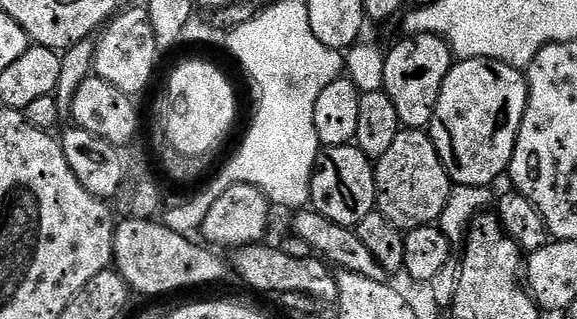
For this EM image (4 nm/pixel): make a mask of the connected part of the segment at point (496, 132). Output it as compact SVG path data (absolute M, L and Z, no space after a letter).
M458 60L444 78L440 94L448 94L444 100L452 104L452 126L460 126L460 144L474 144L474 164L476 180L478 174L486 174L497 181L509 169L510 159L518 141L518 131L526 113L526 103L530 89L521 71L499 60Z

